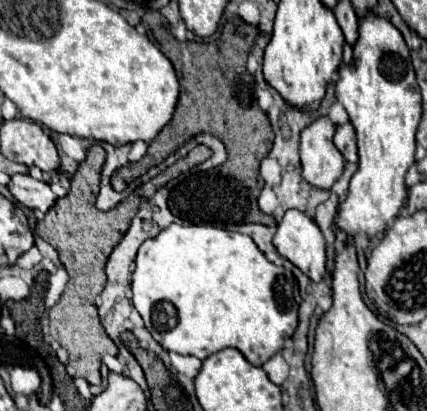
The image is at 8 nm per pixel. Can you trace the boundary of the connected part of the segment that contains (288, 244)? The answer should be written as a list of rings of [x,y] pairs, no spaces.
[[[287,210],[273,246],[281,256],[303,270],[313,282],[319,282],[325,274],[325,238],[313,218],[301,210]]]

